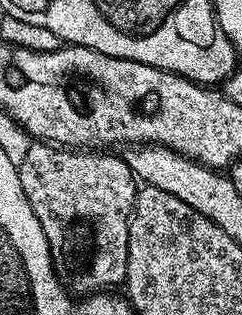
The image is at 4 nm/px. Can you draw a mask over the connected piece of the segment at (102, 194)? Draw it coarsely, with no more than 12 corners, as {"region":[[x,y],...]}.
{"region":[[36,141],[19,165],[72,295],[124,285],[137,179]]}

